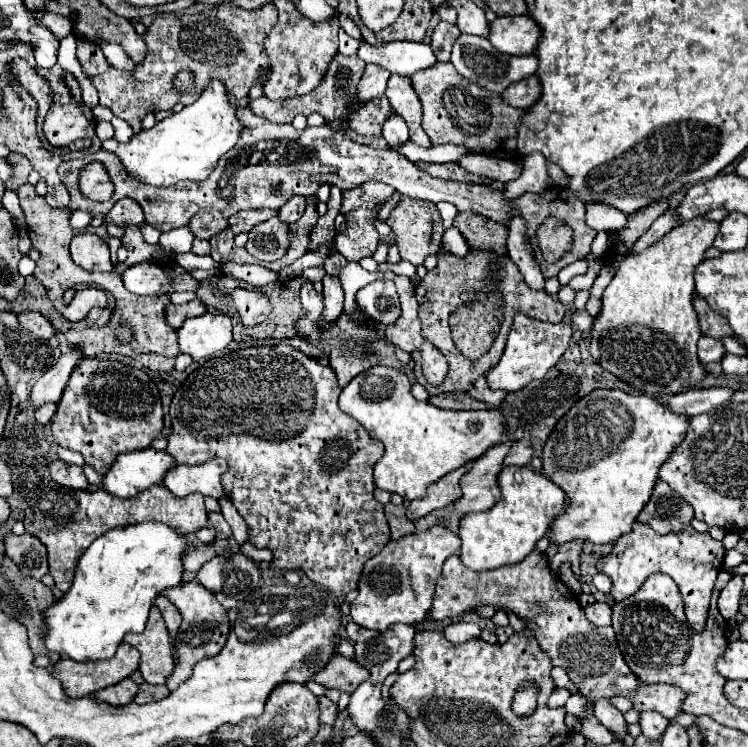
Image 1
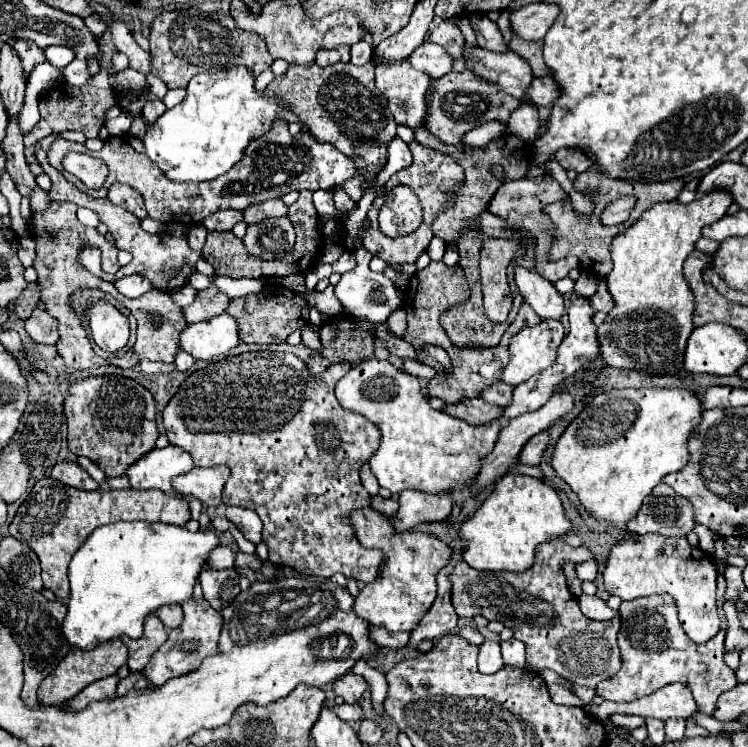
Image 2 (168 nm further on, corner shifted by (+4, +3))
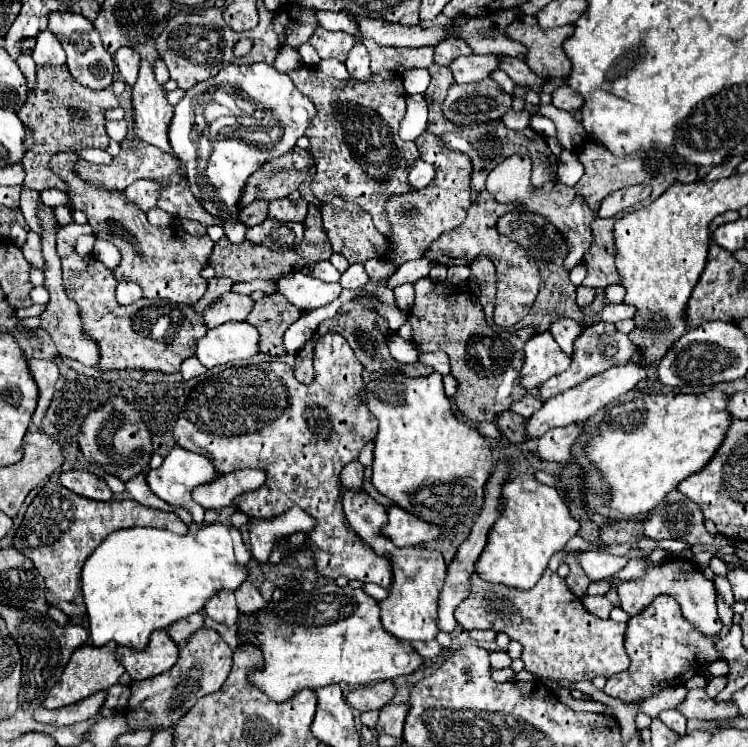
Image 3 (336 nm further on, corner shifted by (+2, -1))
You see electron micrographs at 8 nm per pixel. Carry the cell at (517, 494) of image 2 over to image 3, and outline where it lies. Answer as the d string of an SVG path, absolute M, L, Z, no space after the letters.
M514 477L504 485L504 513L490 531L488 545L476 563L476 573L490 583L502 583L512 589L532 589L550 557L566 547L566 543L578 533L580 523L572 519L562 495L532 477Z

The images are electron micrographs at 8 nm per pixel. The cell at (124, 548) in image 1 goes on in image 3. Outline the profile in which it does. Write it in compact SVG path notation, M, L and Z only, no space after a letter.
M212 523L196 531L196 535L176 535L164 529L134 527L110 533L96 551L88 557L82 569L82 591L90 621L90 639L94 645L106 645L110 641L130 647L134 651L144 651L152 631L168 629L178 619L204 609L206 601L218 591L236 591L250 571L234 559L234 547L228 527L222 523Z

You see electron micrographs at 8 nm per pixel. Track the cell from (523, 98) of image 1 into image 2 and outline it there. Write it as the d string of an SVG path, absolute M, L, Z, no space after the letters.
M550 75L546 77L534 77L530 87L528 87L528 99L536 105L536 107L550 107L558 97L558 85L554 83L554 79Z

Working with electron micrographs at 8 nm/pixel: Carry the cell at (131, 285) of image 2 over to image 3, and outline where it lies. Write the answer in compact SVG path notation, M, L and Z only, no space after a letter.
M120 281L118 287L116 287L116 299L120 305L130 305L138 299L142 299L142 291L136 283L126 283L126 281Z

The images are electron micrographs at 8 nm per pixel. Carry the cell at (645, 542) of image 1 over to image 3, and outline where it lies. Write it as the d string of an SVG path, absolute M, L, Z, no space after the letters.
M666 559L662 563L652 563L642 579L618 583L620 607L630 617L642 613L644 607L648 607L654 601L654 597L658 597L658 595L672 595L678 601L684 617L690 623L694 623L704 635L716 635L722 629L722 623L718 619L718 613L716 613L716 589L714 589L714 583L708 581L694 563L680 561L680 559Z

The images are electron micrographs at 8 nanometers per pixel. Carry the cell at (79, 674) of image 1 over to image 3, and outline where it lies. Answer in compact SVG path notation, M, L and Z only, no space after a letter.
M86 643L86 645L78 647L74 651L74 655L70 657L70 663L62 671L60 681L50 689L48 697L44 699L42 707L46 707L46 709L66 707L66 705L72 705L72 703L78 703L78 701L86 699L88 695L94 695L98 691L106 691L108 687L116 685L120 675L124 673L124 667L116 661L114 649L116 649L116 643L108 643L104 647L94 647L94 645Z

